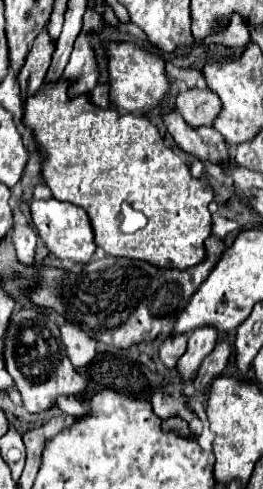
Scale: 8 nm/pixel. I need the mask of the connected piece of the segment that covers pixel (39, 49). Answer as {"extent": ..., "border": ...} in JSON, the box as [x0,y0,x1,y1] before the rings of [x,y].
{"extent":[18,38,56,100],"border":[[[36,38],[36,42],[32,44],[32,50],[28,52],[28,58],[18,74],[22,100],[36,94],[44,84],[44,74],[48,72],[48,66],[52,62],[54,48],[56,44],[52,42],[52,38]]]}

